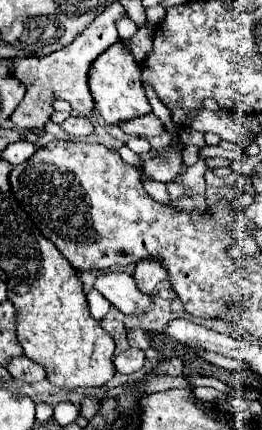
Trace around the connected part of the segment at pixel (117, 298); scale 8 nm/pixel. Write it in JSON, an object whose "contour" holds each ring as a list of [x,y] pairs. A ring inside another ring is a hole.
{"contour":[[[107,272],[95,280],[95,290],[99,290],[113,306],[125,314],[139,314],[151,306],[151,296],[137,290],[133,276],[127,272]]]}

